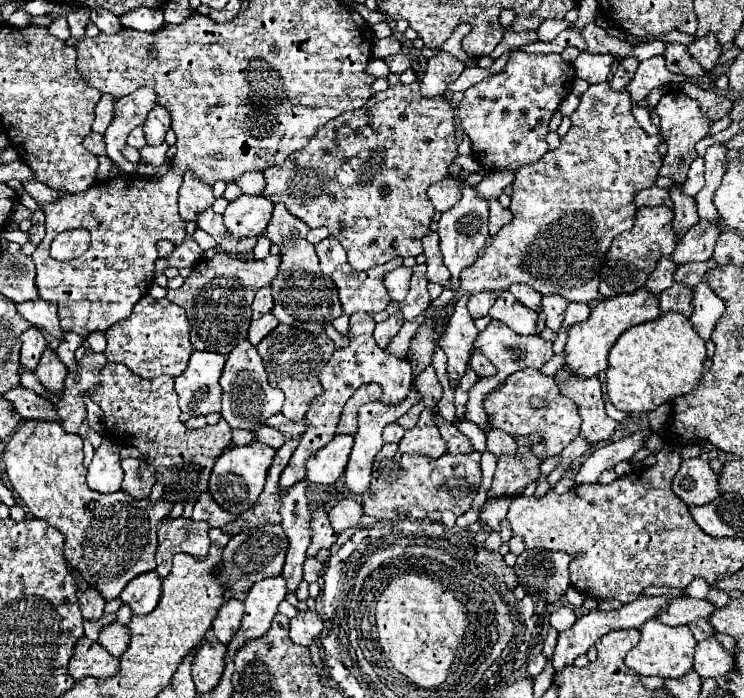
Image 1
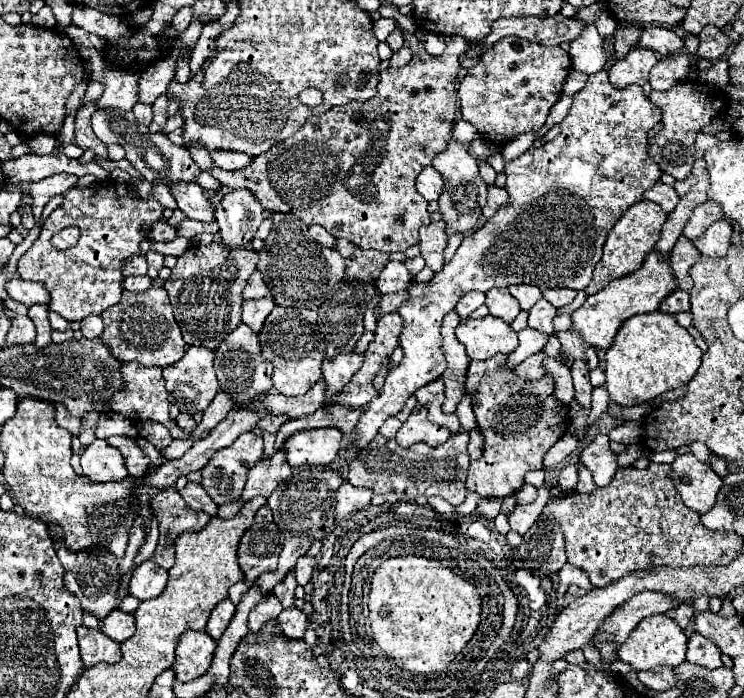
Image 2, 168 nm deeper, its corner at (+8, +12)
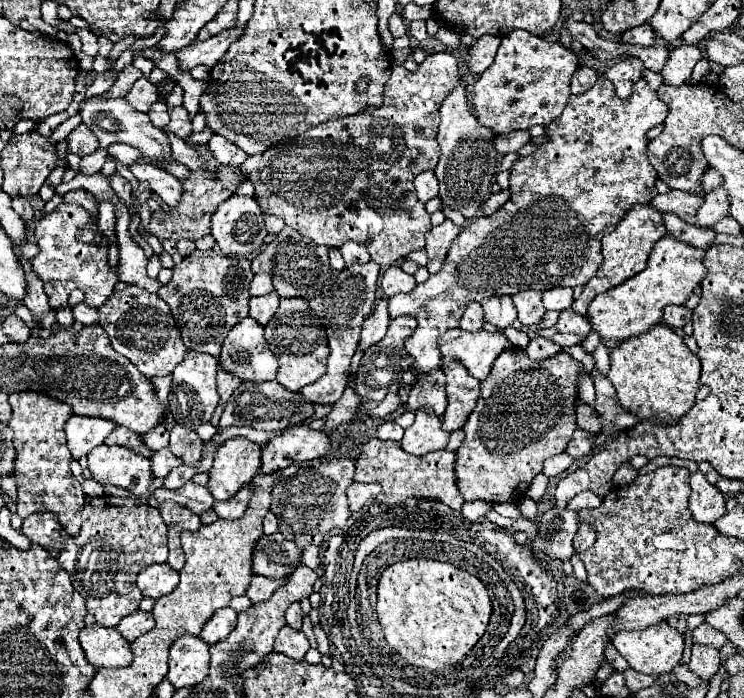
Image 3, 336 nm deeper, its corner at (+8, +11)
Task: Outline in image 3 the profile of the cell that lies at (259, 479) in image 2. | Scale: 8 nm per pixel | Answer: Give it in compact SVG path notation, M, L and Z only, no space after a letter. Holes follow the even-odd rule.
M246 485L244 489L240 489L230 501L214 501L214 511L220 519L240 519L244 515L244 509L248 505L248 497L250 497L250 487Z

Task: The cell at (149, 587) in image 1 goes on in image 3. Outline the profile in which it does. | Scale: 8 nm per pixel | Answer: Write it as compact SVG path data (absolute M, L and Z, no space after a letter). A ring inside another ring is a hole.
M160 563L160 565L148 565L138 573L136 579L138 589L142 591L144 597L152 597L158 599L162 595L168 595L176 589L178 585L178 571L170 569L168 563Z

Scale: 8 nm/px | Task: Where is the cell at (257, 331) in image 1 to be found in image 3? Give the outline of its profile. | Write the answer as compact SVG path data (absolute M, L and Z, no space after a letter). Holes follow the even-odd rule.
M276 291L262 295L262 297L252 297L250 299L250 317L256 319L260 325L268 325L268 321L274 317L278 309L280 295Z

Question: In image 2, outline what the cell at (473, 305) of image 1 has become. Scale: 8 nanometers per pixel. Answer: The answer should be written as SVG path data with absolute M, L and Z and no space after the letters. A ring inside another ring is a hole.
M472 290L472 292L466 292L466 294L458 300L456 312L460 314L460 318L466 318L466 316L470 316L470 314L472 314L478 306L482 306L482 304L484 304L484 294Z

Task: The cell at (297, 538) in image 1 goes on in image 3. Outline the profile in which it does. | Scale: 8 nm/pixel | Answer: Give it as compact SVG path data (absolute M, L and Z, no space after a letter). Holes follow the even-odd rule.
M300 603L290 605L288 611L286 611L286 623L288 623L292 629L300 631L300 629L302 629L302 619L304 619L304 613L302 613L302 609L300 609Z

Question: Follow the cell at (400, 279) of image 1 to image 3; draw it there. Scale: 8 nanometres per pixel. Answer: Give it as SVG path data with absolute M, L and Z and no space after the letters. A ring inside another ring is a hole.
M392 265L388 267L384 273L382 273L382 289L388 297L396 295L396 293L410 293L414 287L416 287L416 281L412 275L404 273L398 265Z

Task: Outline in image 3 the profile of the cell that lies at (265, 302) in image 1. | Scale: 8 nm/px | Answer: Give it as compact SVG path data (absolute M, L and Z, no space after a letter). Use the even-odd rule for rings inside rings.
M258 273L254 275L254 281L250 285L250 295L252 297L260 297L260 295L266 295L270 293L274 287L272 287L272 275L270 273Z

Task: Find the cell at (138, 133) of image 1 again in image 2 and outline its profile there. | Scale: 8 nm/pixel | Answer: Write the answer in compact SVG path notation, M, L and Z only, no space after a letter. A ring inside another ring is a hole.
M136 104L136 108L132 108L132 114L140 124L148 126L152 122L152 108L148 104Z

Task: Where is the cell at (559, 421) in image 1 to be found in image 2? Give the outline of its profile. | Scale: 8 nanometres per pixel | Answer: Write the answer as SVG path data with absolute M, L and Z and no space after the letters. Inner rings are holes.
M534 354L530 358L526 358L520 366L514 368L514 376L522 378L522 380L540 380L546 376L546 370L542 366L542 356Z

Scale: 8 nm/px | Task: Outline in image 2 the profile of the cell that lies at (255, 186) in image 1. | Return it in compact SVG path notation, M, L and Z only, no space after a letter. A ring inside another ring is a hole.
M216 150L216 152L212 152L212 160L214 160L214 164L216 164L218 168L232 172L232 170L242 170L242 168L246 168L252 158L250 158L248 154L240 154L240 152L224 152L224 150L218 152L218 150Z

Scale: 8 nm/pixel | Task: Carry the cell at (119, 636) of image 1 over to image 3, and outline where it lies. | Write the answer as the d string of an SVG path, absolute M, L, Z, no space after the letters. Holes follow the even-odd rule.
M134 611L132 615L124 617L116 629L122 633L122 637L124 637L128 643L132 643L132 641L138 639L140 635L148 633L152 627L154 627L154 617L152 617L152 613Z

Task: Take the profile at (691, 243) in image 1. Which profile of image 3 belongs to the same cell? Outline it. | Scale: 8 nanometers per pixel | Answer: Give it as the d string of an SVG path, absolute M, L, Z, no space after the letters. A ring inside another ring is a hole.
M716 187L704 197L704 205L698 209L698 225L710 227L716 221L724 219L726 215L728 215L728 195L724 193L722 187Z

